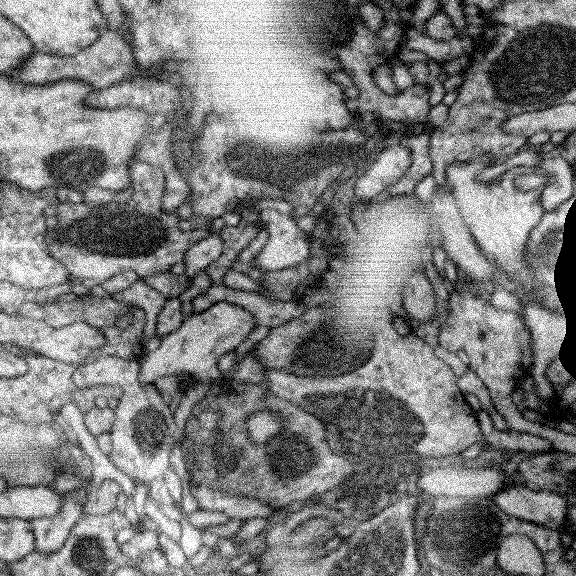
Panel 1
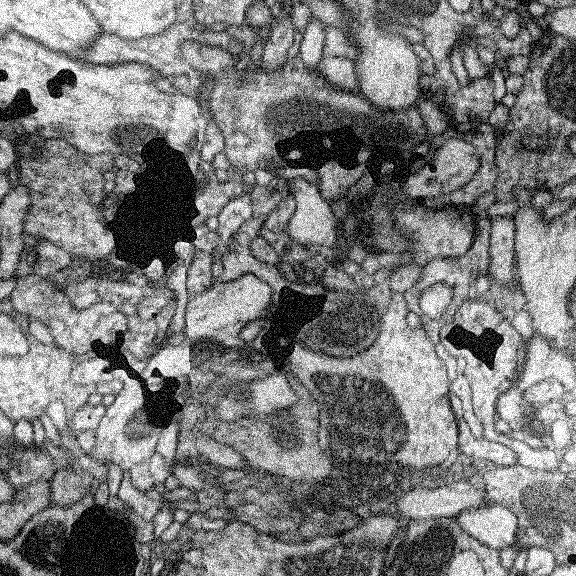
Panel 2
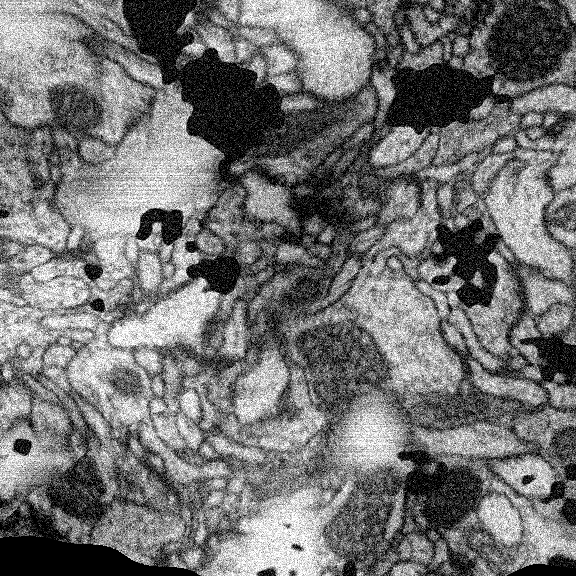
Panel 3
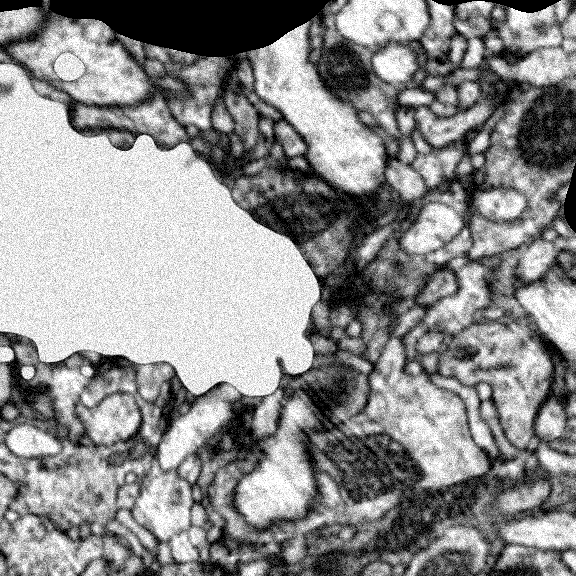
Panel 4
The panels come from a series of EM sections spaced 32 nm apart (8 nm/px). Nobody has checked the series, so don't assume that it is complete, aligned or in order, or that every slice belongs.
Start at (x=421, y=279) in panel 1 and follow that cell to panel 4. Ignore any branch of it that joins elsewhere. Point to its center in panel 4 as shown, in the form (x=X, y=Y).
(x=431, y=342)

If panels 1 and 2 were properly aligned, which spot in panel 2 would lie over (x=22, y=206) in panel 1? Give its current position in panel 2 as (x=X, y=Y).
(x=80, y=165)

